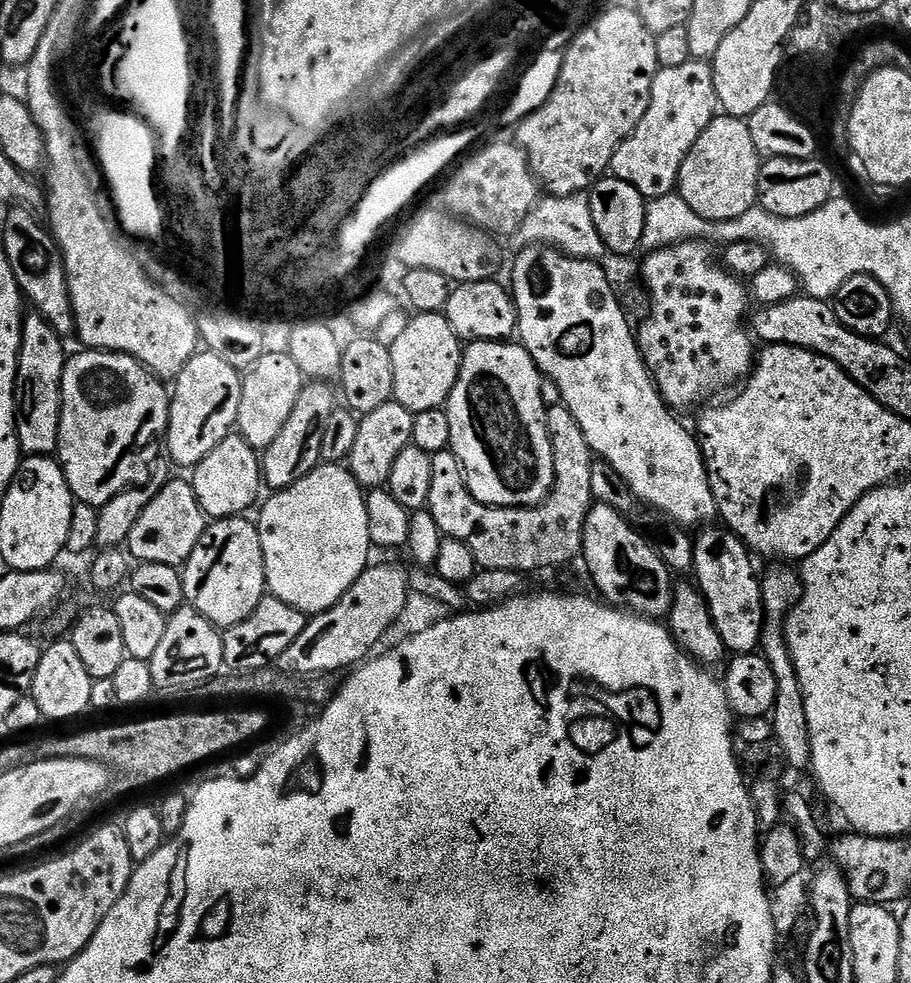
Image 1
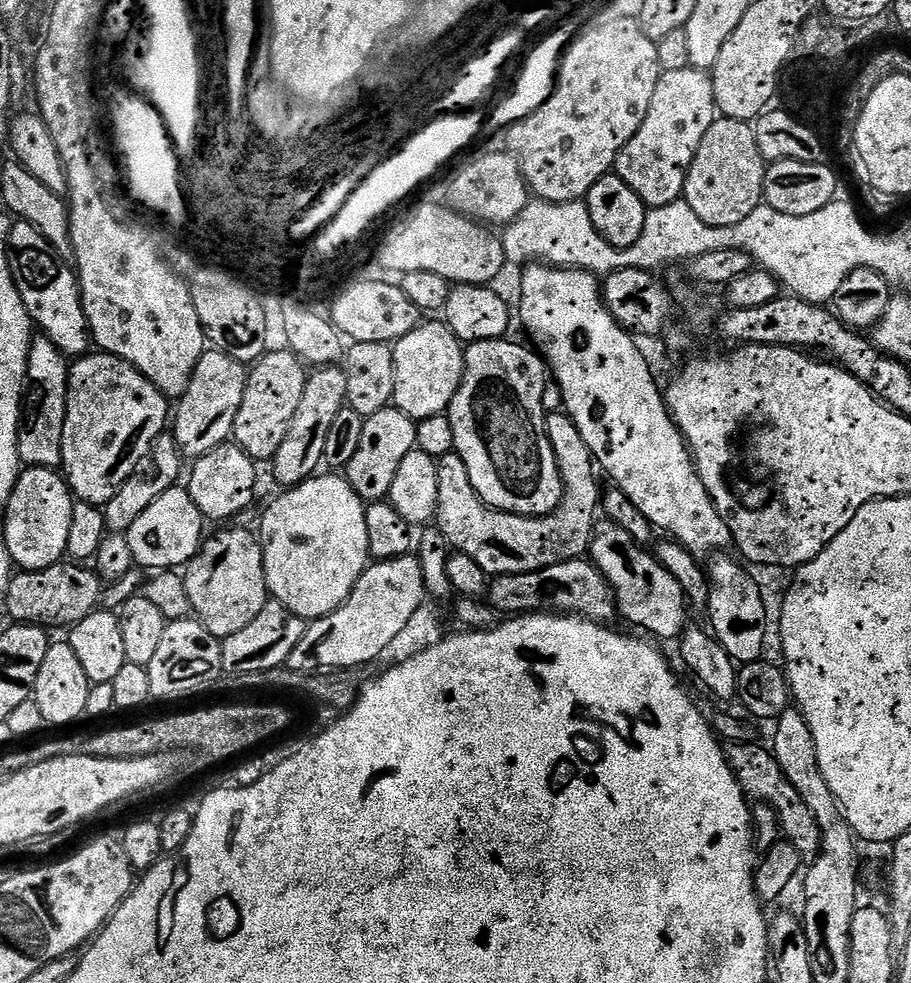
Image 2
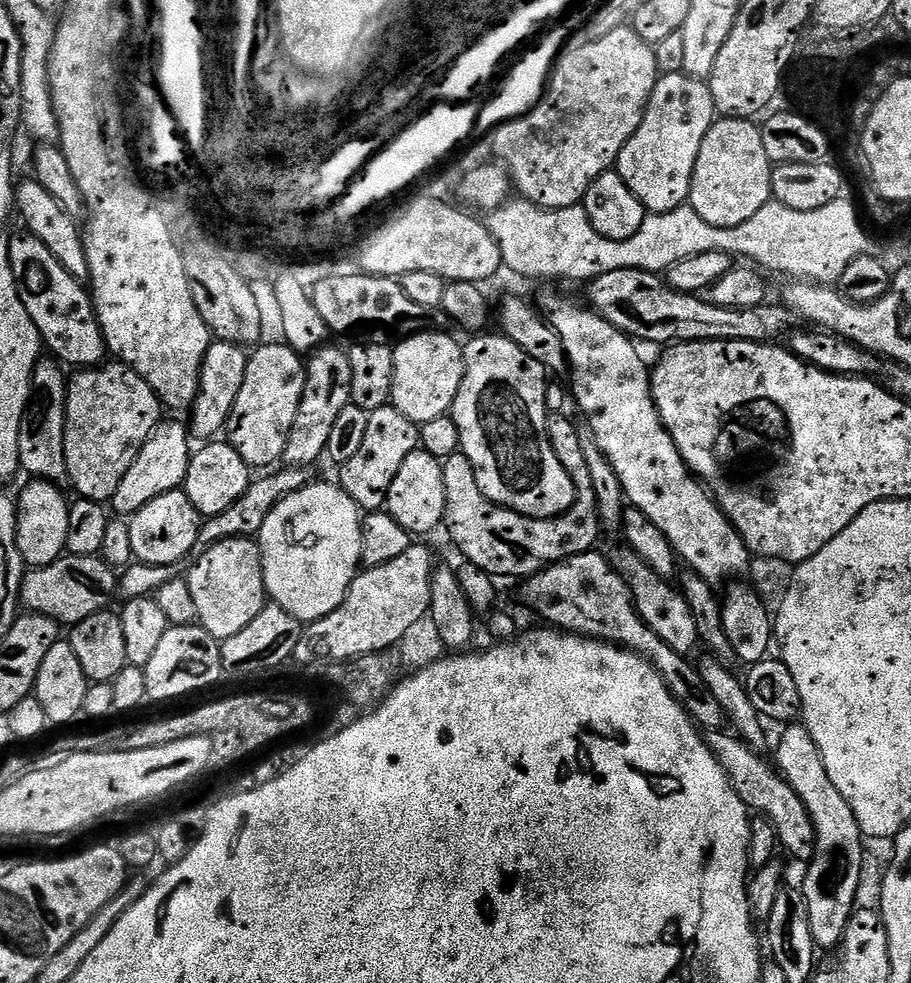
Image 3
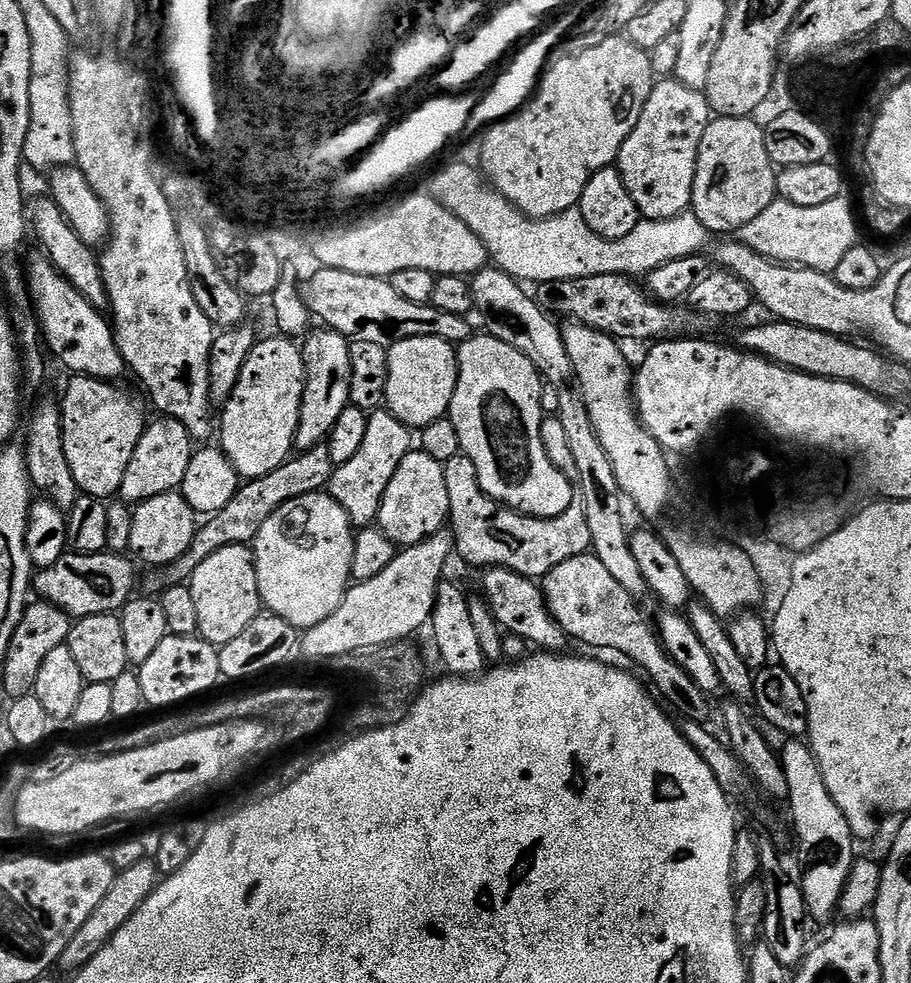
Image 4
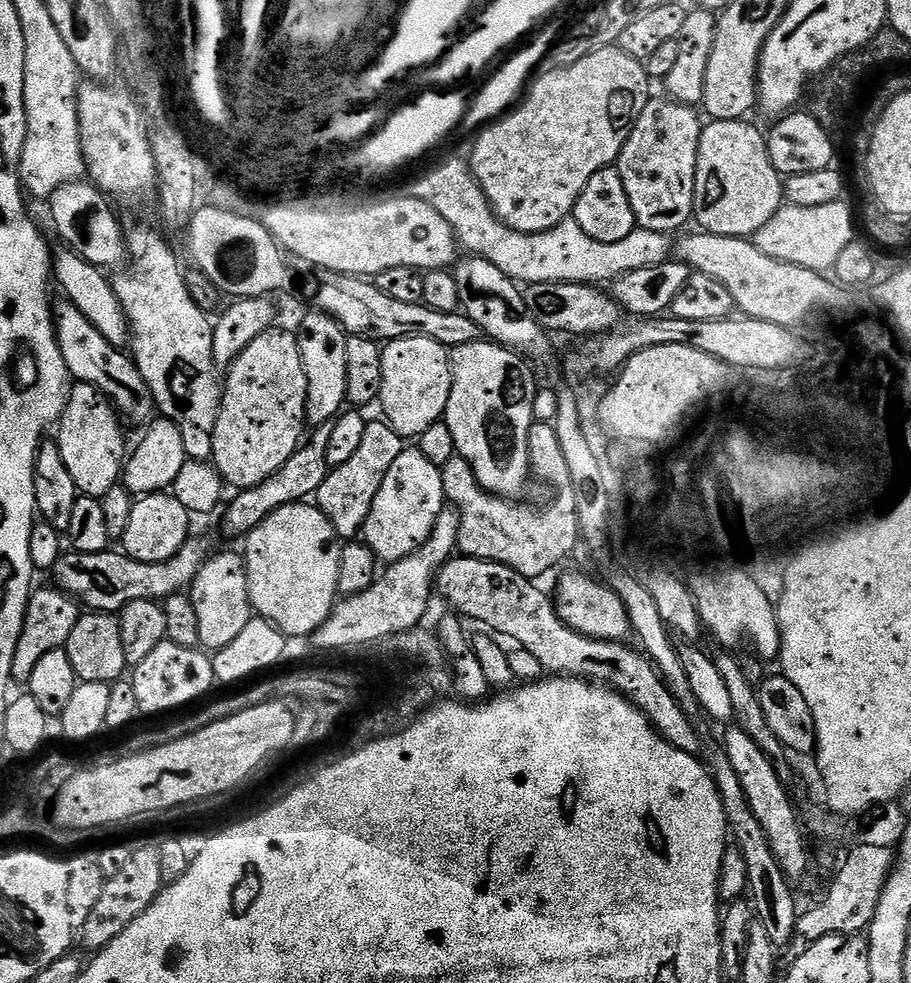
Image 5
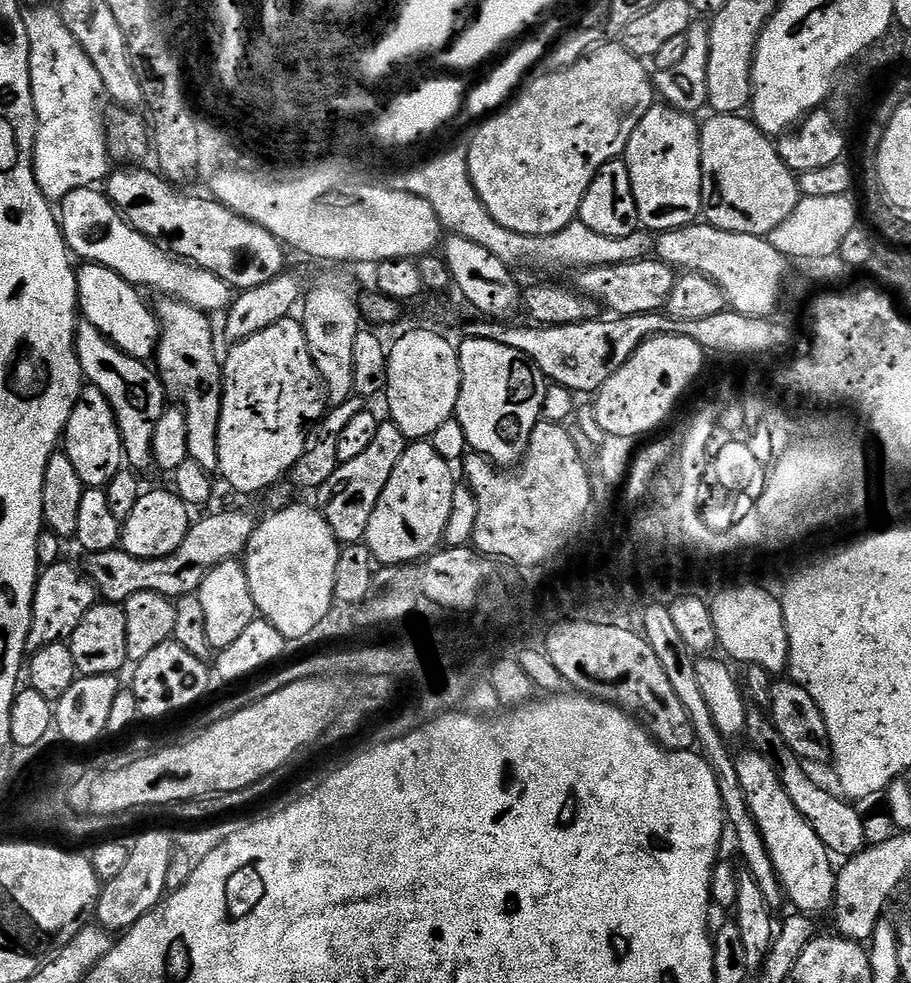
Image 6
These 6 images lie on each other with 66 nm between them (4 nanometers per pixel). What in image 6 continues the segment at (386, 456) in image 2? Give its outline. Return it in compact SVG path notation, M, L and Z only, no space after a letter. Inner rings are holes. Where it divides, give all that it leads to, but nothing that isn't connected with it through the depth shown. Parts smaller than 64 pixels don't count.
M381 422L374 438L370 438L370 446L366 446L358 458L350 458L350 462L340 464L318 489L318 511L324 515L341 545L358 544L364 540L370 514L374 514L374 506L378 506L378 498L386 482L390 482L390 474L394 474L394 466L398 466L398 458L402 458L408 445L409 441L396 424Z

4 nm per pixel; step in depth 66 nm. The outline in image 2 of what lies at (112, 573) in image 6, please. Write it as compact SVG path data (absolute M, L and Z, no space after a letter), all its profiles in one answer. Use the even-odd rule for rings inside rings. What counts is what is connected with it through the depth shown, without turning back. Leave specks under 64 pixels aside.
M61 562L46 570L17 571L7 585L6 607L17 624L38 624L45 630L76 624L91 612L97 611L102 581L91 567L80 562Z

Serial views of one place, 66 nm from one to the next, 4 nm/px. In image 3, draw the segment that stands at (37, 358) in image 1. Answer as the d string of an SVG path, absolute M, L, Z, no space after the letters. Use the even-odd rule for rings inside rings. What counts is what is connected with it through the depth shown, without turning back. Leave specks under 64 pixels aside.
M52 358L41 359L32 370L32 393L28 396L28 408L24 411L22 426L18 434L18 454L21 469L25 473L28 471L29 477L38 480L53 482L68 480L66 450L64 449L68 385L63 370L65 371Z

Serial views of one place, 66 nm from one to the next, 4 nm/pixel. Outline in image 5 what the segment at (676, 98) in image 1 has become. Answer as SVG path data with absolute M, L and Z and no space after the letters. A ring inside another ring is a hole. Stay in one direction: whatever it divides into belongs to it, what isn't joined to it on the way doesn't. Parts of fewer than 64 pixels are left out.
M673 98L656 99L649 99L646 110L642 110L626 146L620 151L618 167L634 206L637 225L675 234L688 219L693 219L696 211L698 148L705 121L700 120L701 113L693 105Z

